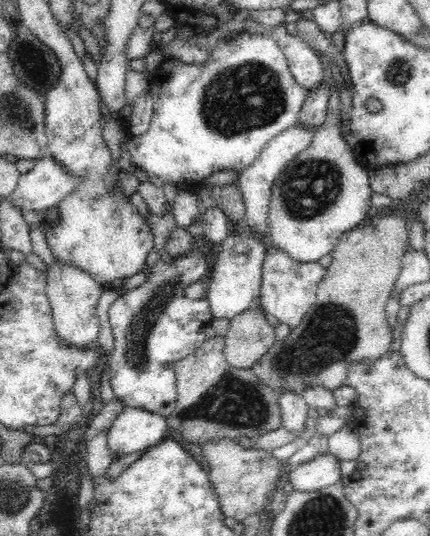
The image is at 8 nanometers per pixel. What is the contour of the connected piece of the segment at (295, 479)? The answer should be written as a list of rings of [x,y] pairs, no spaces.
[[[331,452],[313,457],[307,463],[295,465],[288,474],[289,483],[297,491],[319,491],[343,480],[340,460]]]

